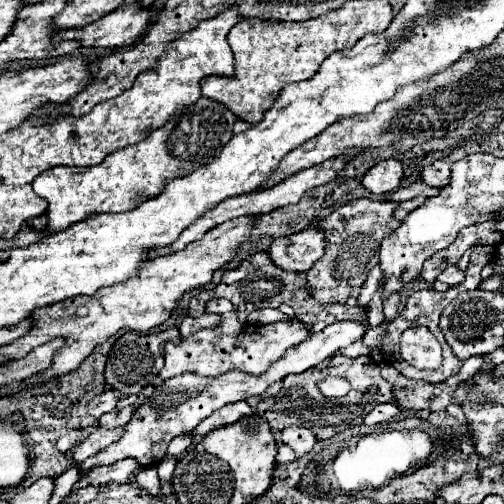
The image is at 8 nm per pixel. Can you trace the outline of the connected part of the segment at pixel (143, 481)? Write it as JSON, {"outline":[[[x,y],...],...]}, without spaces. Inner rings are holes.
{"outline":[[[148,466],[148,468],[142,468],[136,476],[136,484],[140,488],[144,488],[148,494],[156,496],[156,498],[164,498],[164,492],[162,492],[162,484],[160,484],[160,478],[156,474],[156,466]]]}

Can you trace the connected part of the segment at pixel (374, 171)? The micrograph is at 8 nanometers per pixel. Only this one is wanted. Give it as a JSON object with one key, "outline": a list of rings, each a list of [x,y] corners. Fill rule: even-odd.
{"outline":[[[382,160],[378,162],[376,166],[372,166],[364,178],[362,178],[362,184],[366,190],[370,190],[372,194],[378,194],[378,196],[388,196],[390,192],[394,192],[400,182],[402,182],[402,176],[404,176],[404,170],[402,170],[402,164],[398,160]]]}

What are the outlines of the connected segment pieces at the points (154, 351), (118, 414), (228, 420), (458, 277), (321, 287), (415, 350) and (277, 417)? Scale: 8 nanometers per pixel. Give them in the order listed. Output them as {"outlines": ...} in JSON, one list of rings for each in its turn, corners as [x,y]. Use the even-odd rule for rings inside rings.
{"outlines":[[[[170,328],[160,334],[122,334],[118,342],[112,346],[106,362],[106,384],[114,388],[122,396],[138,394],[144,386],[152,384],[158,376],[162,364],[164,364],[164,344],[166,342],[180,342],[180,332],[176,328]]],[[[134,404],[134,406],[126,406],[124,410],[112,410],[112,412],[104,414],[104,416],[100,416],[98,424],[100,424],[102,428],[116,428],[116,426],[124,426],[124,424],[128,424],[128,420],[130,420],[132,414],[136,412],[136,408],[138,408],[138,404]]],[[[246,402],[228,404],[228,406],[220,408],[218,412],[214,412],[212,416],[208,416],[204,422],[200,422],[200,426],[196,426],[196,430],[192,432],[192,436],[196,440],[198,436],[206,436],[208,432],[212,432],[216,428],[222,428],[226,424],[232,424],[232,422],[240,420],[242,416],[250,416],[250,414],[254,414],[254,410]]],[[[458,264],[456,266],[448,266],[436,280],[438,282],[444,282],[448,286],[456,286],[456,284],[462,284],[464,282],[464,272],[460,272]]],[[[360,198],[352,200],[338,210],[334,210],[328,218],[316,222],[320,228],[324,228],[328,246],[326,252],[316,264],[308,270],[308,290],[316,296],[320,302],[344,302],[344,298],[360,296],[360,290],[370,274],[370,270],[378,264],[378,248],[390,232],[394,232],[400,226],[400,220],[394,218],[394,210],[398,208],[398,202],[392,200],[370,200]]],[[[424,326],[408,328],[400,340],[402,358],[418,370],[436,370],[442,366],[442,348]]],[[[340,354],[330,356],[328,360],[320,362],[318,366],[302,372],[302,374],[294,374],[294,376],[286,376],[282,380],[282,390],[266,400],[260,400],[258,404],[258,414],[264,416],[270,422],[270,428],[276,432],[282,432],[284,428],[290,426],[304,426],[310,428],[318,440],[328,440],[338,432],[344,432],[352,426],[360,426],[364,416],[380,402],[390,402],[394,398],[392,394],[392,384],[386,382],[380,374],[380,368],[376,362],[372,362],[370,356],[360,356],[360,358],[346,358]],[[326,376],[342,376],[350,382],[352,390],[344,396],[344,398],[326,398],[320,390],[318,390],[318,382],[324,380]]]]}

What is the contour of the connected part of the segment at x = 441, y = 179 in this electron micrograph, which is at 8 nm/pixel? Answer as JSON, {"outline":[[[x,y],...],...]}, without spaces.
{"outline":[[[436,160],[434,164],[426,166],[426,170],[420,174],[420,178],[428,184],[428,186],[436,186],[442,188],[444,184],[450,182],[450,160]]]}

